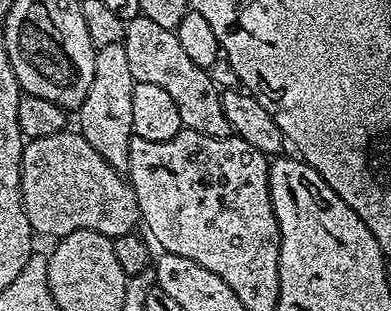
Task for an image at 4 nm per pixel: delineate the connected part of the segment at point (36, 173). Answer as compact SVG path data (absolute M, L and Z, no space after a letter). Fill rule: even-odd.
M78 131L45 135L45 139L24 144L21 199L32 230L50 239L73 231L97 231L114 239L136 232L141 221L137 195L131 190L130 180L120 170L109 167Z

